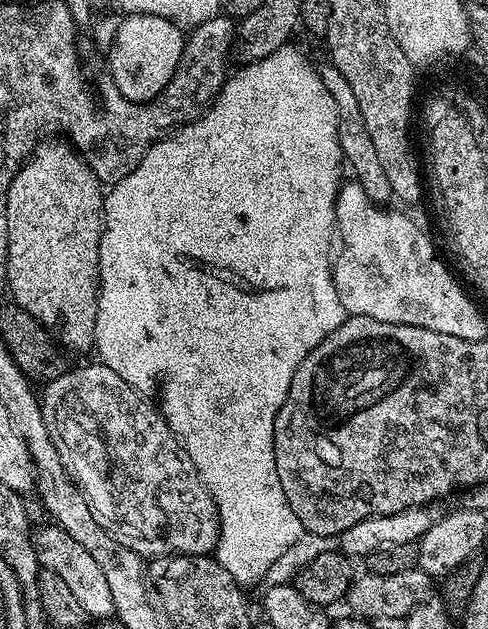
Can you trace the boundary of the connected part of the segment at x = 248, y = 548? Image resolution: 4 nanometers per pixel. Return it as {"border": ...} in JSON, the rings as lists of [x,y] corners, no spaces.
{"border":[[[293,45],[283,46],[275,53],[268,55],[267,58],[253,61],[253,95],[245,95],[245,99],[241,99],[241,95],[225,95],[225,103],[221,103],[221,111],[211,112],[213,115],[206,111],[200,119],[196,119],[195,122],[189,123],[181,130],[173,132],[168,139],[161,139],[155,145],[151,145],[151,149],[147,149],[143,161],[139,161],[136,169],[131,173],[127,173],[127,177],[123,177],[123,181],[114,183],[108,188],[103,199],[104,223],[101,228],[101,244],[99,245],[99,277],[101,282],[97,292],[97,316],[95,317],[95,337],[93,341],[96,358],[115,373],[119,373],[119,377],[123,377],[123,381],[127,381],[127,385],[131,385],[135,390],[142,393],[157,390],[158,400],[156,399],[156,402],[159,404],[161,414],[165,416],[167,425],[172,429],[174,435],[181,440],[181,446],[185,448],[187,457],[191,457],[191,461],[195,465],[197,476],[203,481],[205,488],[209,490],[209,495],[213,498],[213,504],[217,507],[217,520],[221,522],[221,536],[218,537],[215,548],[217,563],[223,565],[223,569],[227,569],[227,573],[231,573],[231,577],[238,585],[246,585],[245,583],[259,582],[284,557],[285,553],[303,538],[299,517],[295,517],[295,513],[291,513],[291,505],[287,505],[283,485],[279,485],[279,469],[275,469],[273,434],[275,433],[277,411],[283,405],[283,401],[287,401],[287,393],[291,389],[291,381],[295,377],[299,365],[328,335],[335,333],[335,329],[339,329],[339,325],[343,325],[343,321],[347,317],[346,309],[339,301],[339,293],[333,284],[333,265],[331,262],[331,248],[335,243],[335,228],[337,225],[335,205],[337,204],[337,193],[341,190],[343,182],[343,176],[341,176],[343,160],[339,137],[337,136],[335,97],[331,97],[331,93],[327,91],[327,85],[323,85],[320,70],[316,66],[313,68],[309,64],[308,57],[303,52],[296,51]]]}

